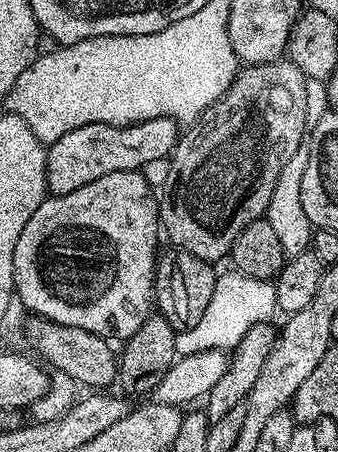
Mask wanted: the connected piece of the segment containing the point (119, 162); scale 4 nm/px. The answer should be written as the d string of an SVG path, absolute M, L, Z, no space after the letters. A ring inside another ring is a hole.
M171 117L136 121L134 125L104 125L91 123L75 131L67 131L57 141L48 146L46 190L53 195L67 195L111 175L111 171L141 171L144 165L153 165L156 161L164 162L177 146L179 136L178 122Z

